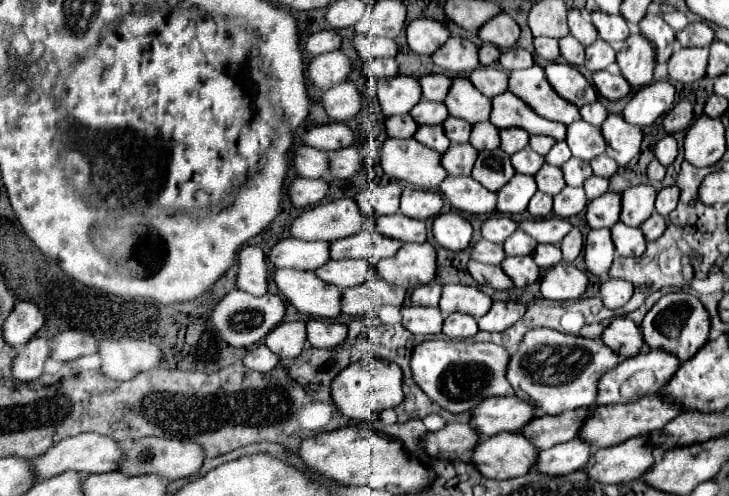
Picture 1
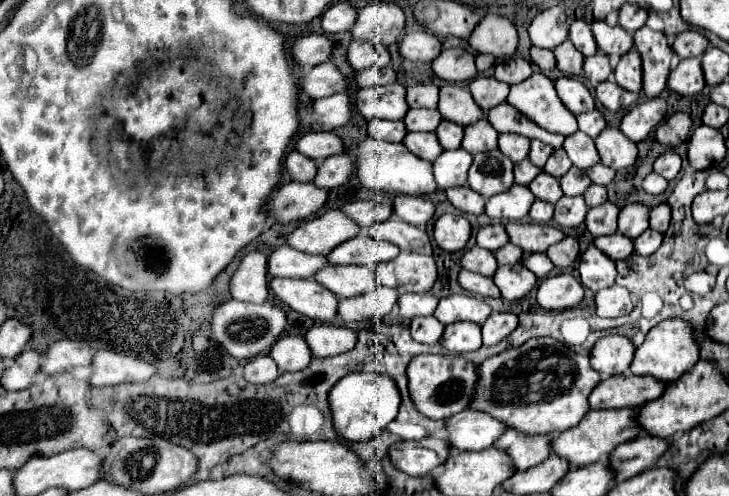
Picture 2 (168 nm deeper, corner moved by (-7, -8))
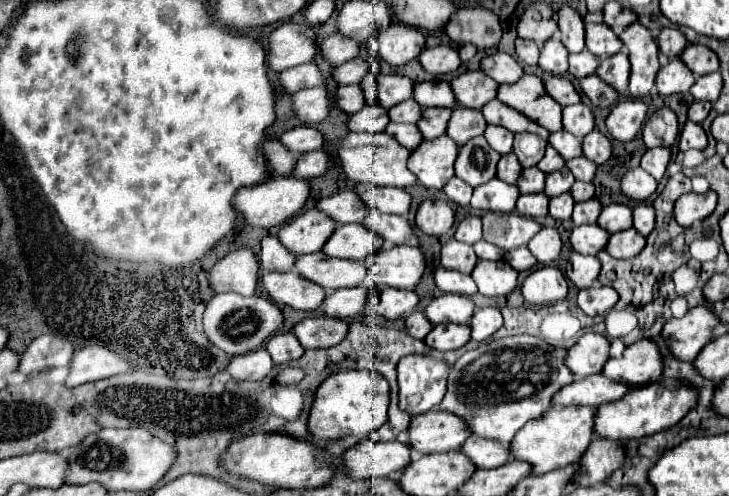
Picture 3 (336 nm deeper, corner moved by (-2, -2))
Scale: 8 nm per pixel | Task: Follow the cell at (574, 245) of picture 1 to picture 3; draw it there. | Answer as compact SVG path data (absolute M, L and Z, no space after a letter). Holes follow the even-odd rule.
M542 228L530 242L528 242L530 252L538 260L538 264L550 264L560 256L560 234L556 228Z

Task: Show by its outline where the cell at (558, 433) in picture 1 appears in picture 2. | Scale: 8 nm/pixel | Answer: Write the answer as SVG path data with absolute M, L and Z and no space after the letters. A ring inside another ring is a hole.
M507 430L493 446L505 450L517 470L527 470L543 460L547 460L551 456L551 450L547 448L547 444L551 444L551 440L557 434L549 434L549 436L523 436L523 432L515 432L515 430Z

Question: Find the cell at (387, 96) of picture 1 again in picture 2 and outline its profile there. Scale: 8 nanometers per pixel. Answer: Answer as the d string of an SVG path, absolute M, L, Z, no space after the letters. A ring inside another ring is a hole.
M401 84L363 88L357 94L357 108L367 118L385 118L385 120L403 120L409 110L407 88Z

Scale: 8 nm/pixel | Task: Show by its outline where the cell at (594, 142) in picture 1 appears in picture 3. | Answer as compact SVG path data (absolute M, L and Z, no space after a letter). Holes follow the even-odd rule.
M558 130L558 132L550 134L548 144L554 146L554 150L558 150L558 154L562 154L564 160L578 158L582 154L582 140L568 134L566 130Z

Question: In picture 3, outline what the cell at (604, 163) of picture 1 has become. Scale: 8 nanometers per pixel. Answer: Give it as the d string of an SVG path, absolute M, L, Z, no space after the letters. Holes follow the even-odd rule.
M584 156L566 160L566 168L574 174L576 180L582 180L582 182L592 182L594 172L596 172L596 164L590 162L590 160L586 160Z

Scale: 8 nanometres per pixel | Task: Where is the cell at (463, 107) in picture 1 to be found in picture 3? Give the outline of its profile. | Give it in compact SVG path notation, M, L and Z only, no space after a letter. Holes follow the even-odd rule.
M430 80L430 82L418 82L414 84L414 100L422 106L446 106L446 108L454 108L456 100L452 94L452 88L448 82L438 82L438 80ZM424 102L424 104L422 104ZM426 102L444 102L444 104L426 104Z

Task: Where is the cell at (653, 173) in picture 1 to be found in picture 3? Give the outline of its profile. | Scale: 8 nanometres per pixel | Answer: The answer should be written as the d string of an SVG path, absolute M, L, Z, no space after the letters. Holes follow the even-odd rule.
M634 168L634 170L628 170L622 180L620 180L620 190L626 198L630 200L646 200L650 194L656 192L656 180L646 174L642 168Z

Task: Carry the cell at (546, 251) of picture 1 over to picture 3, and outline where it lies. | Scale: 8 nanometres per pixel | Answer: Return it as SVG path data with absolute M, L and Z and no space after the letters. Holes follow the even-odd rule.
M522 246L518 250L510 250L510 254L506 254L506 262L510 262L510 266L514 266L514 270L518 270L518 272L530 270L536 264L534 256L530 254L530 250L526 246Z

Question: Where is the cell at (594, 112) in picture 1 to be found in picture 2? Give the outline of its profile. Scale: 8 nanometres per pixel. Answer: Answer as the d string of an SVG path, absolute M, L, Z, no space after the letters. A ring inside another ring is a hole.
M599 110L579 114L577 122L579 122L579 130L585 132L587 136L591 136L591 138L597 138L601 134L601 130L607 126L607 122L605 122L605 118Z

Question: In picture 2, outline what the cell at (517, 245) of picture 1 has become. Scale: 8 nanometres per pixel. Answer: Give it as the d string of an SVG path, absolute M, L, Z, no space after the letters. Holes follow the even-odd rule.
M507 244L501 250L497 250L495 256L497 256L499 264L517 264L523 258L523 250L515 248L515 244Z

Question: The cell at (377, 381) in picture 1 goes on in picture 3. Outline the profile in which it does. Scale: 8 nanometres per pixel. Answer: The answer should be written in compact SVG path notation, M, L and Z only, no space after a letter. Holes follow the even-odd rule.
M370 370L338 372L318 386L308 416L308 430L312 436L326 440L338 440L344 436L364 440L388 420L386 410L388 410L388 394L386 392L382 394L380 382L374 380Z

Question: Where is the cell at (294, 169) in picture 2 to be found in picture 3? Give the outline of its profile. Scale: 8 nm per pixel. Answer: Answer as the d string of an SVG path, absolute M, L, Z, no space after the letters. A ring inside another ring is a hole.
M266 140L262 144L262 154L268 162L268 166L280 174L280 176L290 176L294 172L294 156L280 144L280 140Z

